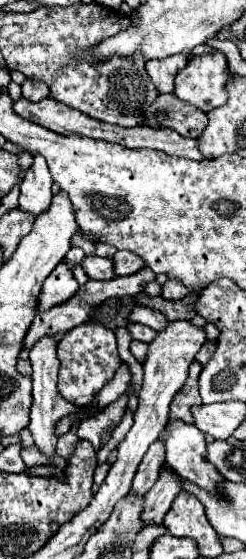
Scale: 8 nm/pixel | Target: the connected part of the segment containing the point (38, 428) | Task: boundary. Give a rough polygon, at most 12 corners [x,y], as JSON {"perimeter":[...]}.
{"perimeter":[[55,335],[29,353],[33,365],[31,435],[55,457],[55,425],[77,411],[57,383]]}

